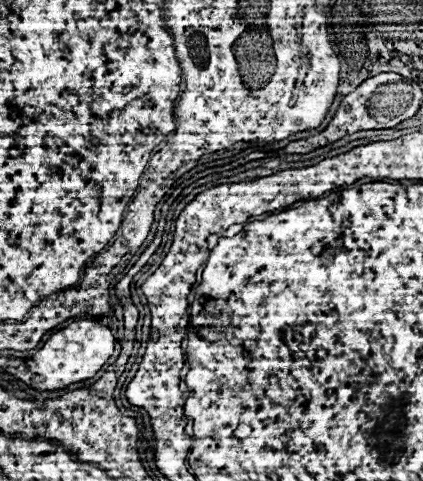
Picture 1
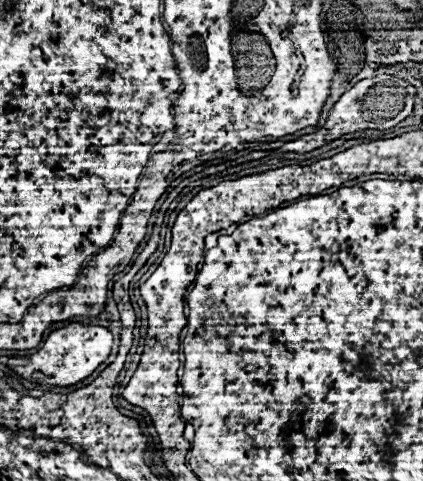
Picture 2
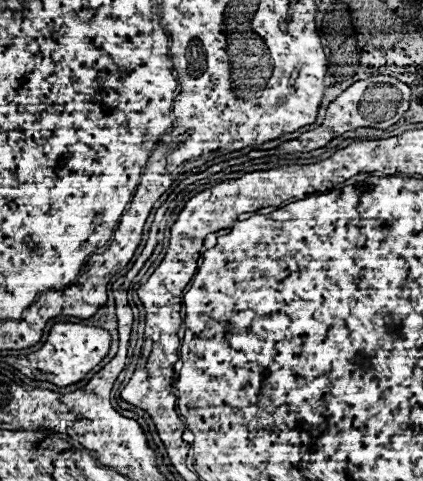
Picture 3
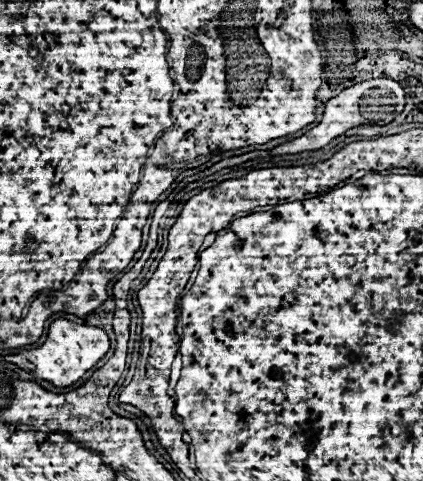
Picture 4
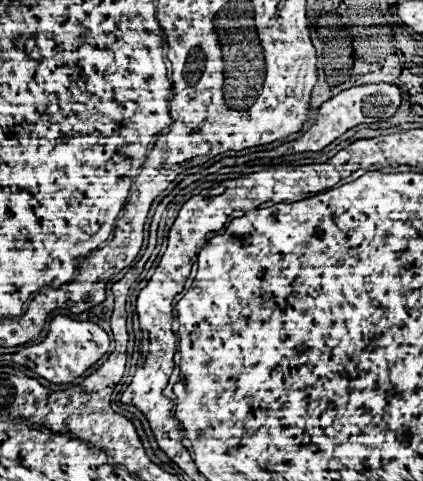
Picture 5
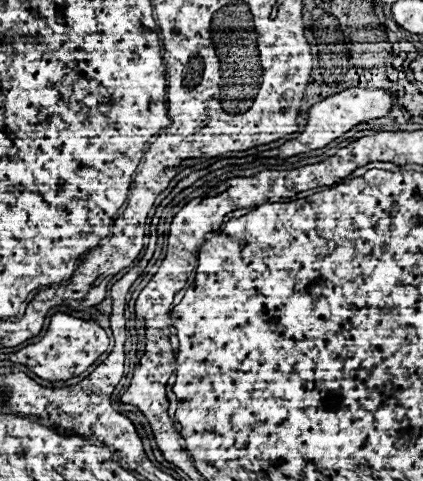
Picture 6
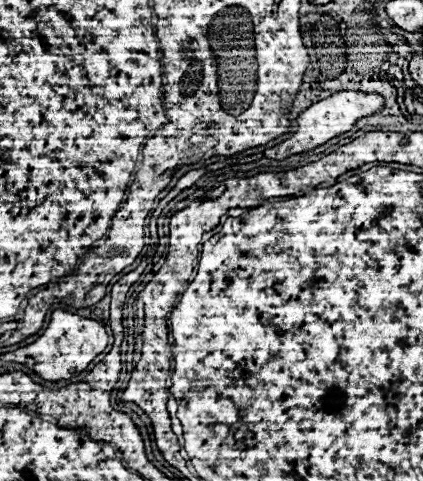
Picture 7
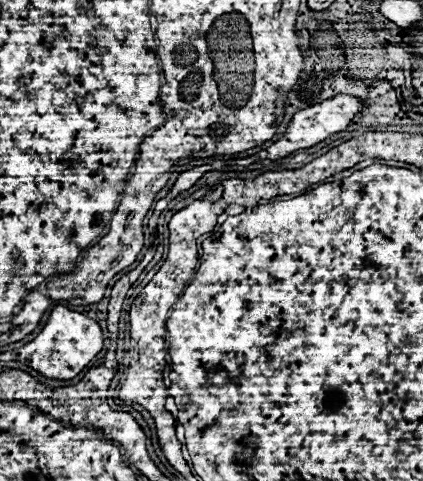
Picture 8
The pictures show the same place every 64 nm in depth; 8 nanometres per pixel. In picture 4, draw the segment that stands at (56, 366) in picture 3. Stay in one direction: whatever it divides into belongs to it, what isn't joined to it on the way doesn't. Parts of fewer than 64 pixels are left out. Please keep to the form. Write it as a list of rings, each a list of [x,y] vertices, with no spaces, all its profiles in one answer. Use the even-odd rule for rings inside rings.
[[[58,318],[50,324],[50,334],[40,348],[24,350],[12,356],[12,362],[18,364],[26,372],[34,372],[42,376],[54,386],[70,386],[76,380],[80,380],[84,372],[90,370],[108,352],[108,346],[110,346],[108,334],[102,328],[88,326],[88,324],[74,324],[70,320]]]

